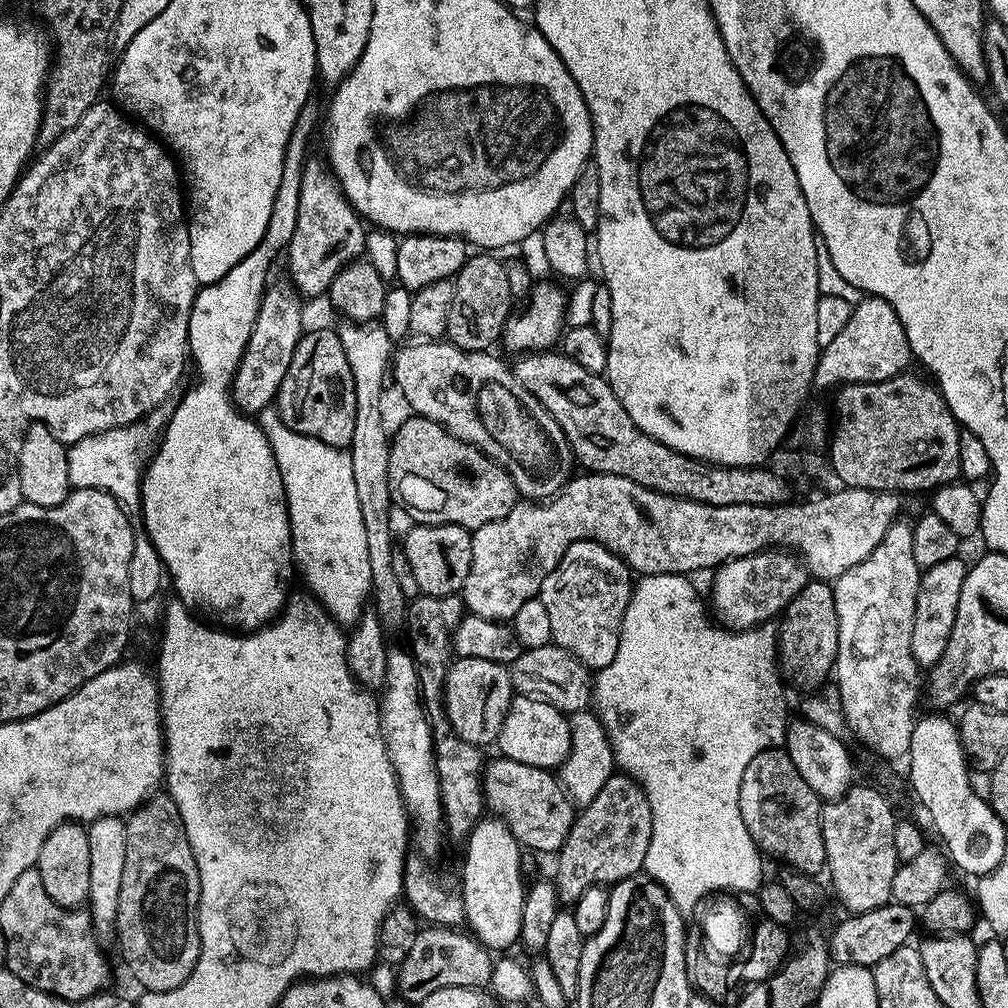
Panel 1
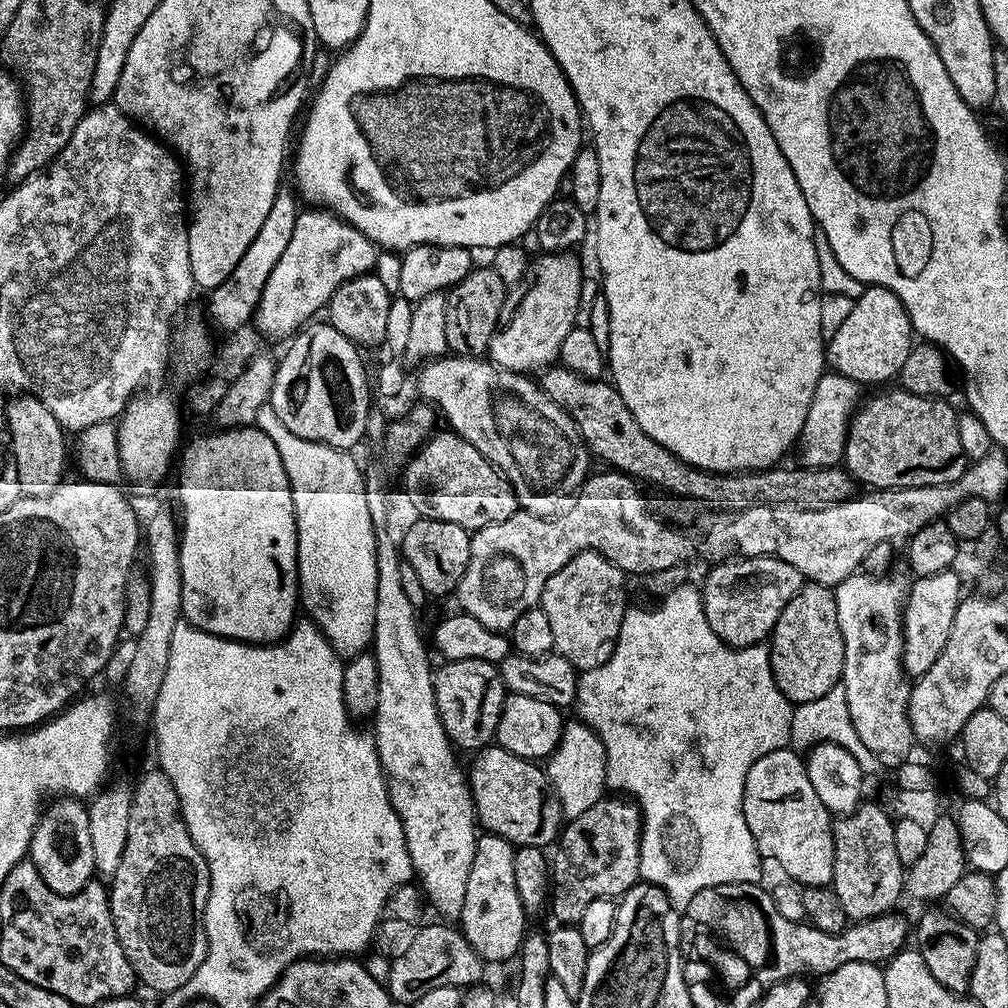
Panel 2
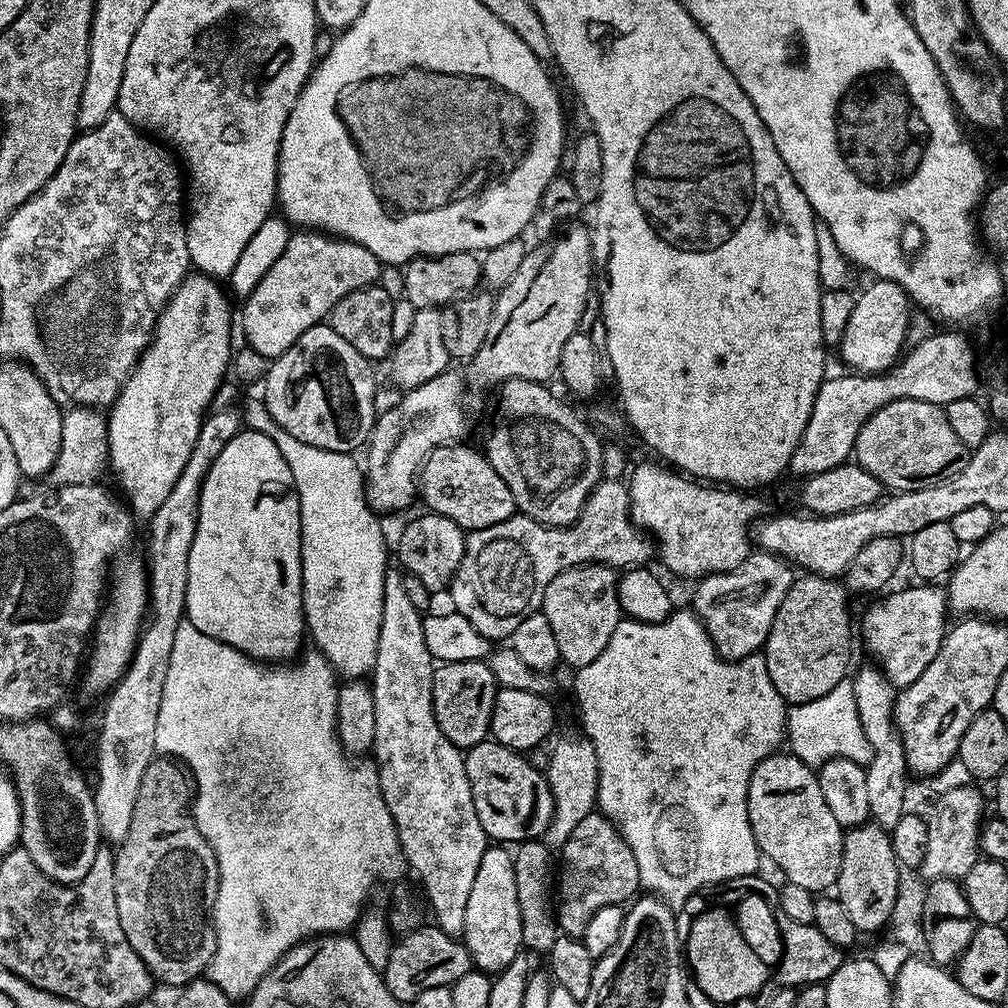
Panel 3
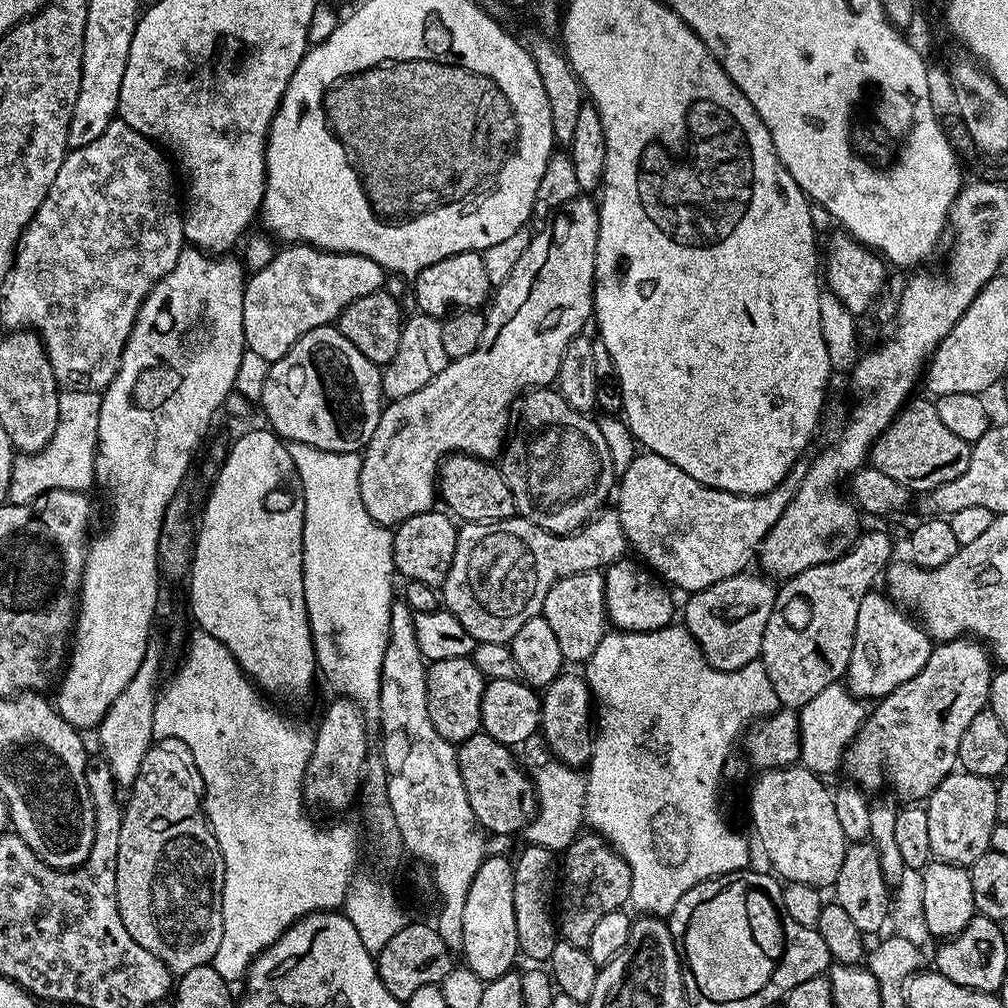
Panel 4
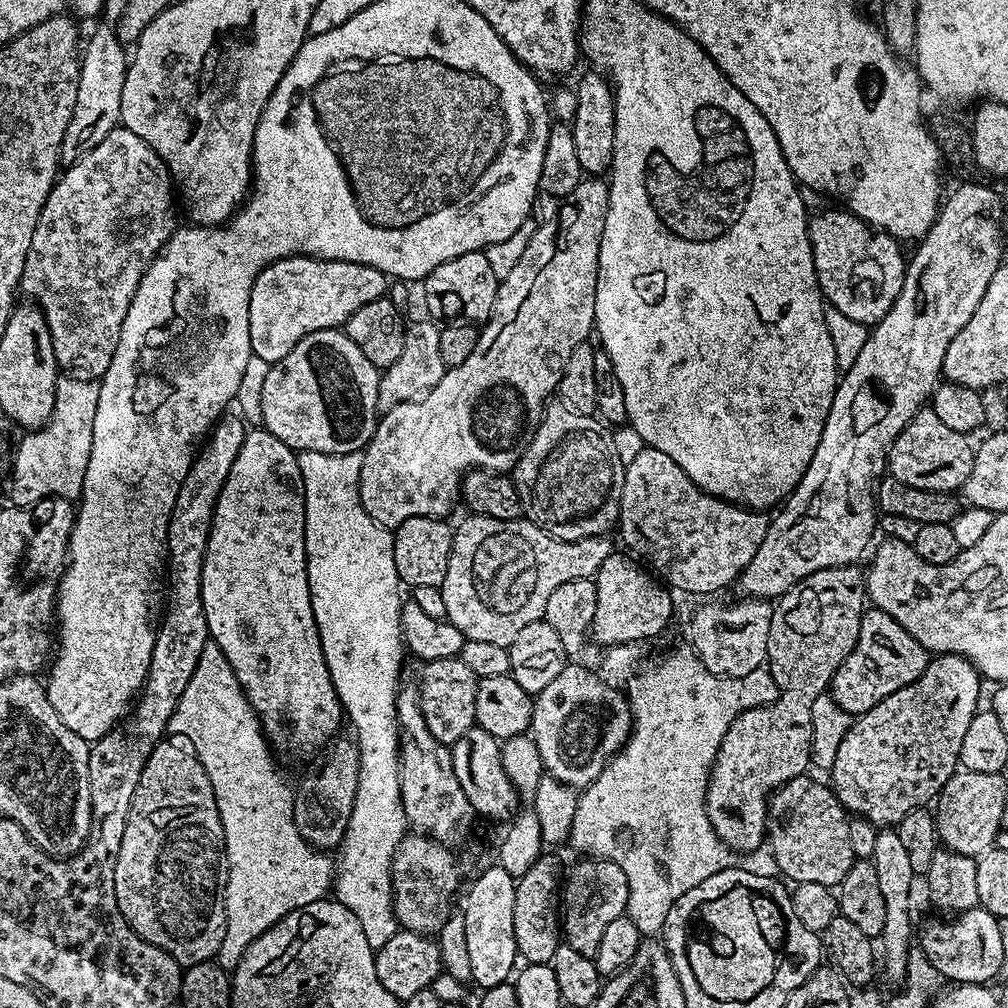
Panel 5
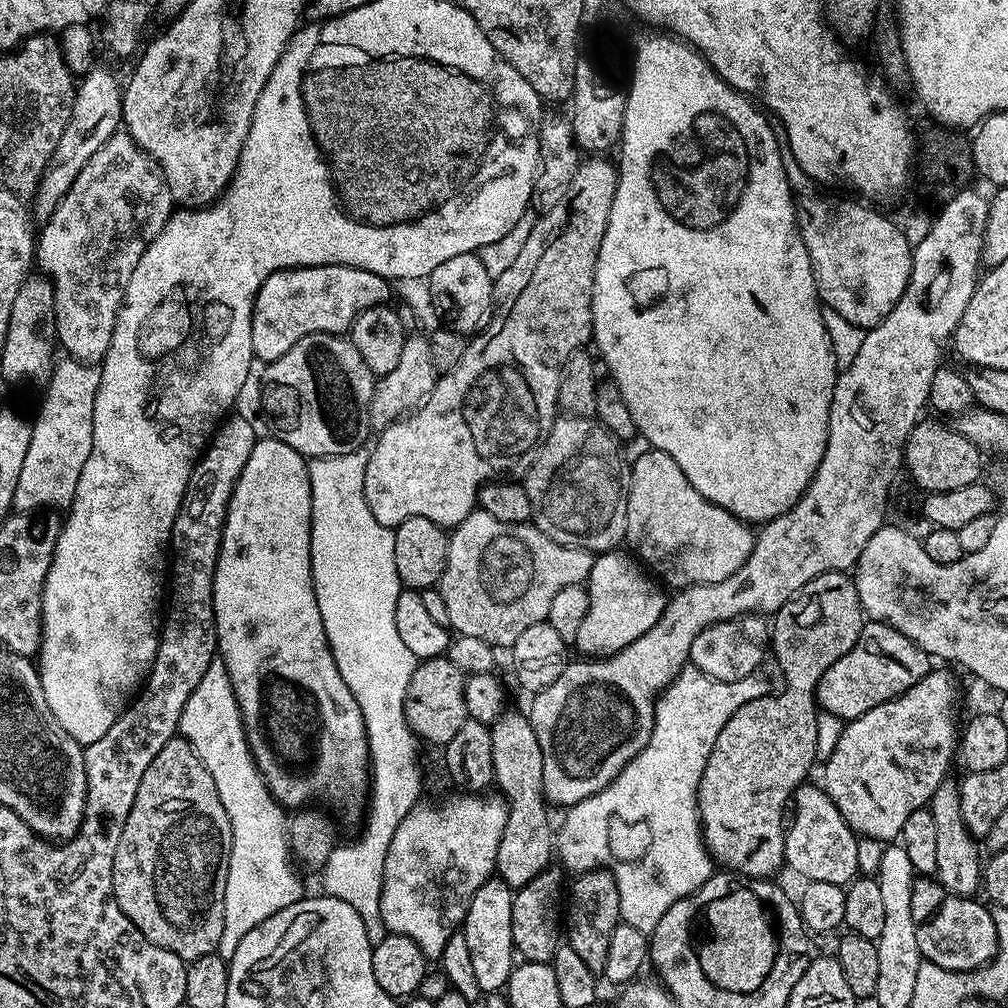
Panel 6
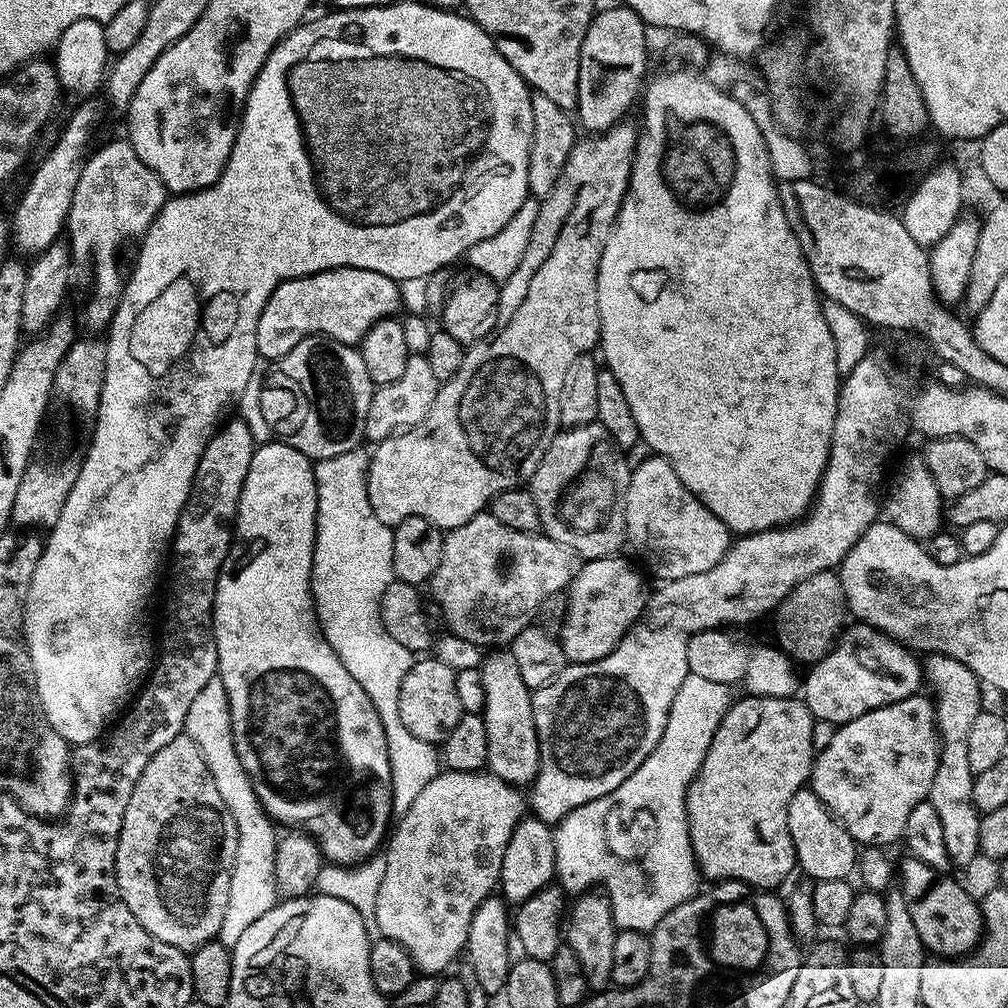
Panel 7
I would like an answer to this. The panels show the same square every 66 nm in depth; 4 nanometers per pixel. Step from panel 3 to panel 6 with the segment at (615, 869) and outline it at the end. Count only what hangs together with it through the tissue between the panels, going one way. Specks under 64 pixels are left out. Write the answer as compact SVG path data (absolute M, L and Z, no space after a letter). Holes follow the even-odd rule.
M604 868L581 872L566 892L566 943L574 946L582 962L594 973L603 973L606 964L606 949L610 946L610 934L621 923L618 888L612 873Z

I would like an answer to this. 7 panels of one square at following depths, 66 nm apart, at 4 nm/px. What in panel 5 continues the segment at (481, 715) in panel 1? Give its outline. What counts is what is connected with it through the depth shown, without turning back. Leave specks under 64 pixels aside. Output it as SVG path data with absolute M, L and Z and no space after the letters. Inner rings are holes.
M459 656L450 658L438 658L427 661L423 665L418 679L420 689L420 705L422 706L422 718L426 718L426 726L438 742L451 746L466 734L476 723L474 714L474 694L476 693L476 675L466 662L462 662Z

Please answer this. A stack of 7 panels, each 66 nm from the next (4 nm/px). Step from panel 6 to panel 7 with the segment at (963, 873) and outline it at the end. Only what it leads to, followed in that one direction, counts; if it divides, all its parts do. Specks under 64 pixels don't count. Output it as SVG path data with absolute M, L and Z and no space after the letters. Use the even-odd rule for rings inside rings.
M932 654L923 661L922 676L932 687L931 699L936 706L936 731L940 733L940 765L934 770L934 782L930 786L927 803L938 810L938 819L942 822L942 838L946 842L946 854L953 865L965 866L977 859L978 826L981 813L977 812L972 800L972 781L974 774L970 770L970 761L966 742L970 735L970 726L974 718L982 711L980 704L980 679L962 662L953 656Z

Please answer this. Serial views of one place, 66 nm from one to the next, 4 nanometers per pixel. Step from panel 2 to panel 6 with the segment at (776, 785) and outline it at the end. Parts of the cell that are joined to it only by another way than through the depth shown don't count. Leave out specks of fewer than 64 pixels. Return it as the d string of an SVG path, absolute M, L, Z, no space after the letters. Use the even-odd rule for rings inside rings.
M812 783L801 784L790 801L790 819L784 833L784 864L804 876L805 881L847 886L858 876L858 837L823 787Z

